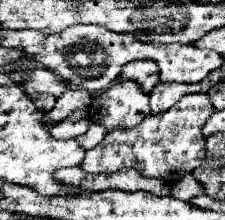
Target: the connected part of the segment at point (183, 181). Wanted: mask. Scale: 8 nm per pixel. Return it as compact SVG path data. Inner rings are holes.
M187 173L179 181L173 183L171 197L175 197L175 199L189 201L191 197L199 197L199 195L207 195L207 189L205 189L205 185L201 181L195 179L193 173Z

